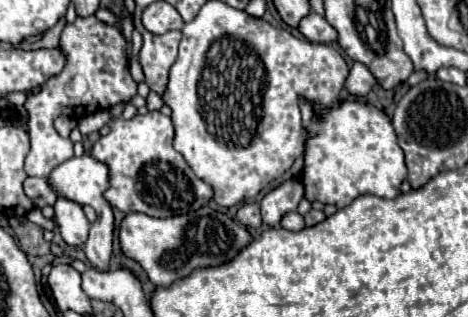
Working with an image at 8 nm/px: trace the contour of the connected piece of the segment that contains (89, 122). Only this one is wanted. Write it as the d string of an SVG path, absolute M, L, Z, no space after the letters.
M97 111L97 113L93 113L93 115L87 115L87 117L83 117L83 119L79 119L77 121L77 129L83 133L83 135L89 135L89 133L93 133L93 131L99 131L105 123L109 123L111 121L111 117L109 117L109 113L107 111Z

